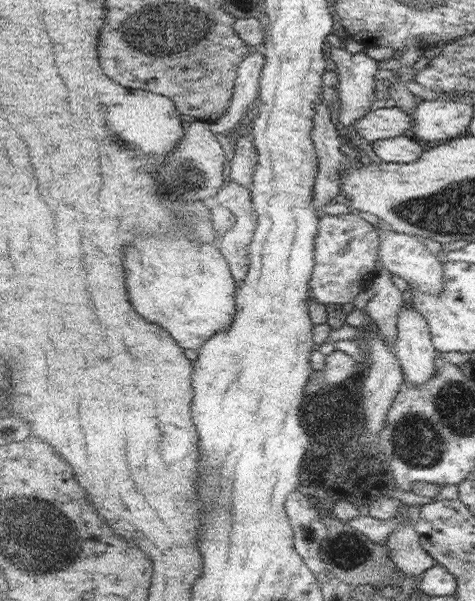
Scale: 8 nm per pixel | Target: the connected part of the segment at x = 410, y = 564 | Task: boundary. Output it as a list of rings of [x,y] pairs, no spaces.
[[[404,504],[398,512],[400,528],[384,544],[390,550],[390,560],[404,576],[415,576],[421,582],[422,576],[436,560],[421,546],[414,523],[409,519],[409,506]]]

